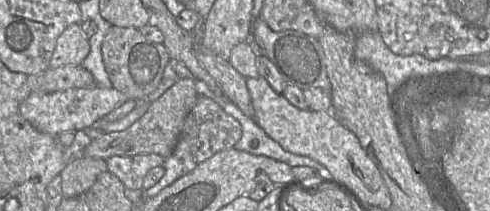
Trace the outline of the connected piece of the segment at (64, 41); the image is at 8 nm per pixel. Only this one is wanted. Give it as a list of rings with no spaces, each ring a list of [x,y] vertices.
[[[71,24],[56,41],[49,68],[56,69],[65,65],[82,66],[89,51],[89,41],[81,31],[79,24]]]

